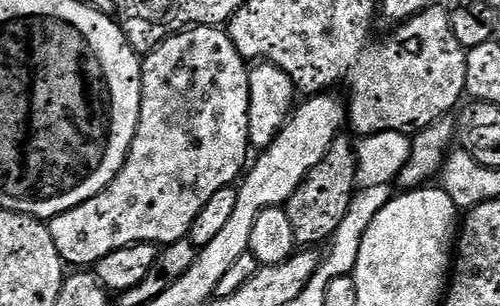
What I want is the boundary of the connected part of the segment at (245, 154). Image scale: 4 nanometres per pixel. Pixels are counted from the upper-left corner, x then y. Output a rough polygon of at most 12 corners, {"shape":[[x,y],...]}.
{"shape":[[228,33],[144,55],[120,172],[48,219],[93,268],[188,235],[250,161],[249,72]]}

